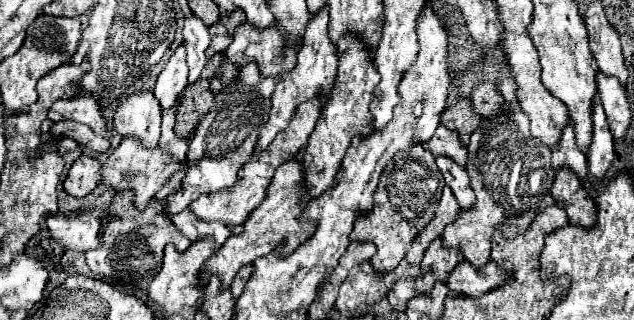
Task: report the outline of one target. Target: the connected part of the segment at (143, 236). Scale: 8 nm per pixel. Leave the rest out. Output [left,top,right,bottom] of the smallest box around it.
[85,191,189,301]

